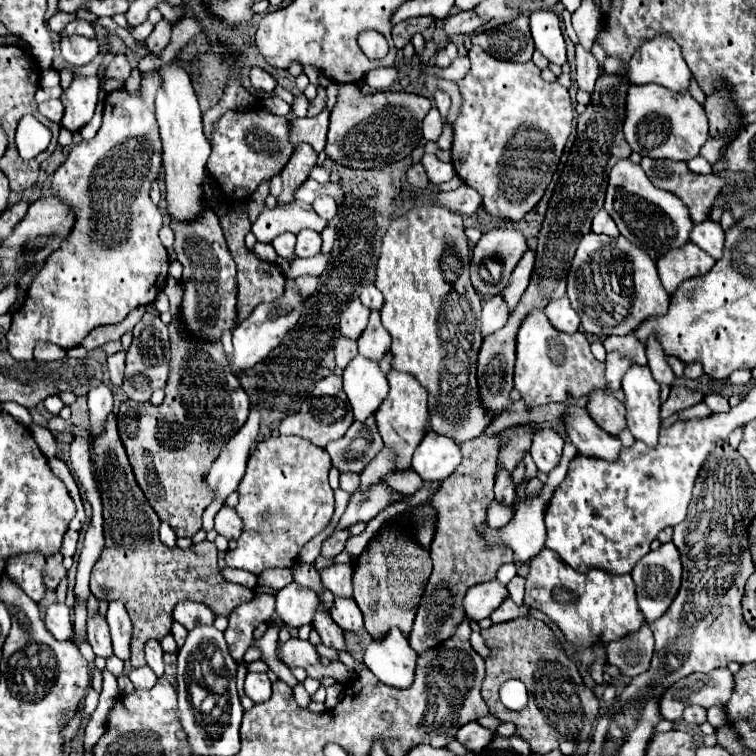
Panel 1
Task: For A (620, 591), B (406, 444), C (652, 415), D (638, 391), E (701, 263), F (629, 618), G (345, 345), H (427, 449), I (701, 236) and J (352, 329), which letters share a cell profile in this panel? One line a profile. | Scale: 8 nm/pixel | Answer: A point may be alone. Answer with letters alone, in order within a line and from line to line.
A F
B
C D
E
G
H
I
J

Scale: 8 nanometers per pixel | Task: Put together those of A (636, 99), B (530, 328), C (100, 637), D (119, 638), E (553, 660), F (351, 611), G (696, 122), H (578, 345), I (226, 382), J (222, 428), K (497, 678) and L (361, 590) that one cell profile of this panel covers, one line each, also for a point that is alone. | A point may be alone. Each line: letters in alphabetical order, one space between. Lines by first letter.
A G
B H
C
D
E K
F
I J
L

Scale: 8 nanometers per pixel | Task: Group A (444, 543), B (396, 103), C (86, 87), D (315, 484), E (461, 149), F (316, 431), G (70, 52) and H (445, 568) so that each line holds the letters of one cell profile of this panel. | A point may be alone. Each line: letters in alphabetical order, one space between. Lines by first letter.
A H
B
C
D
E
F
G

